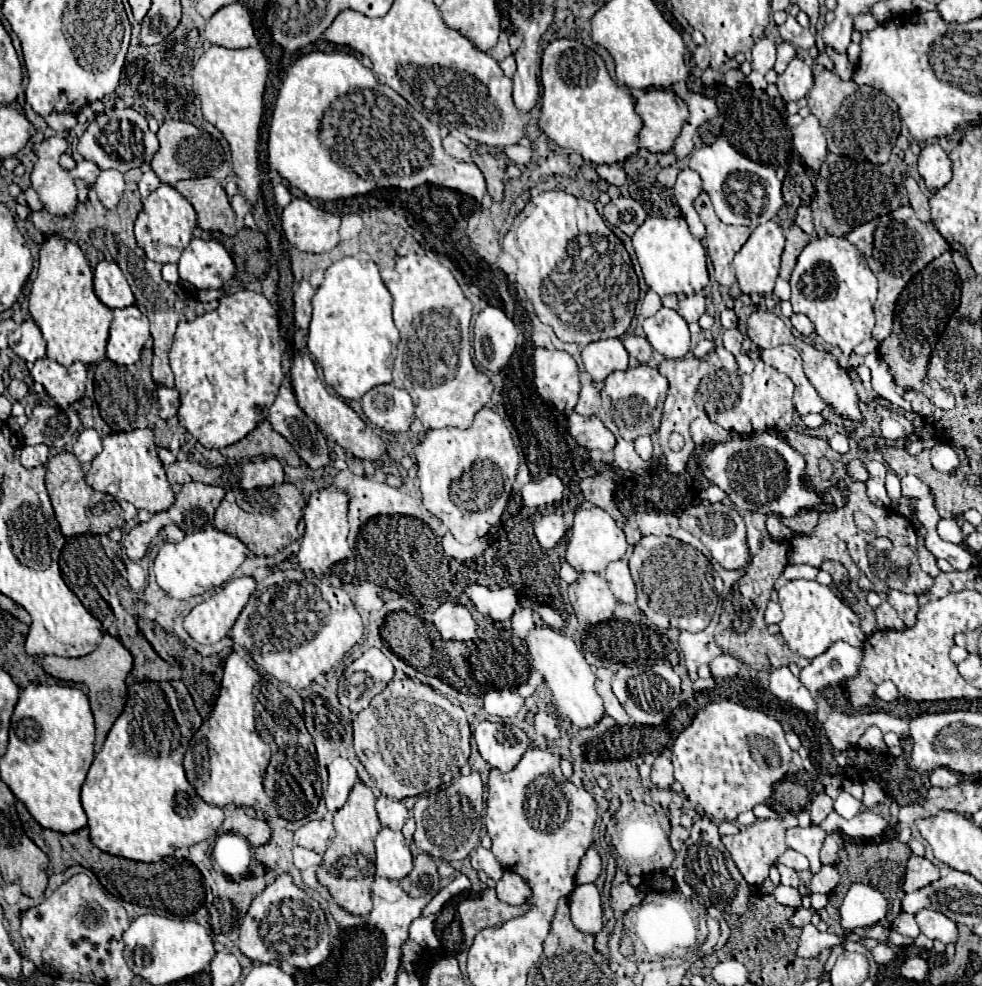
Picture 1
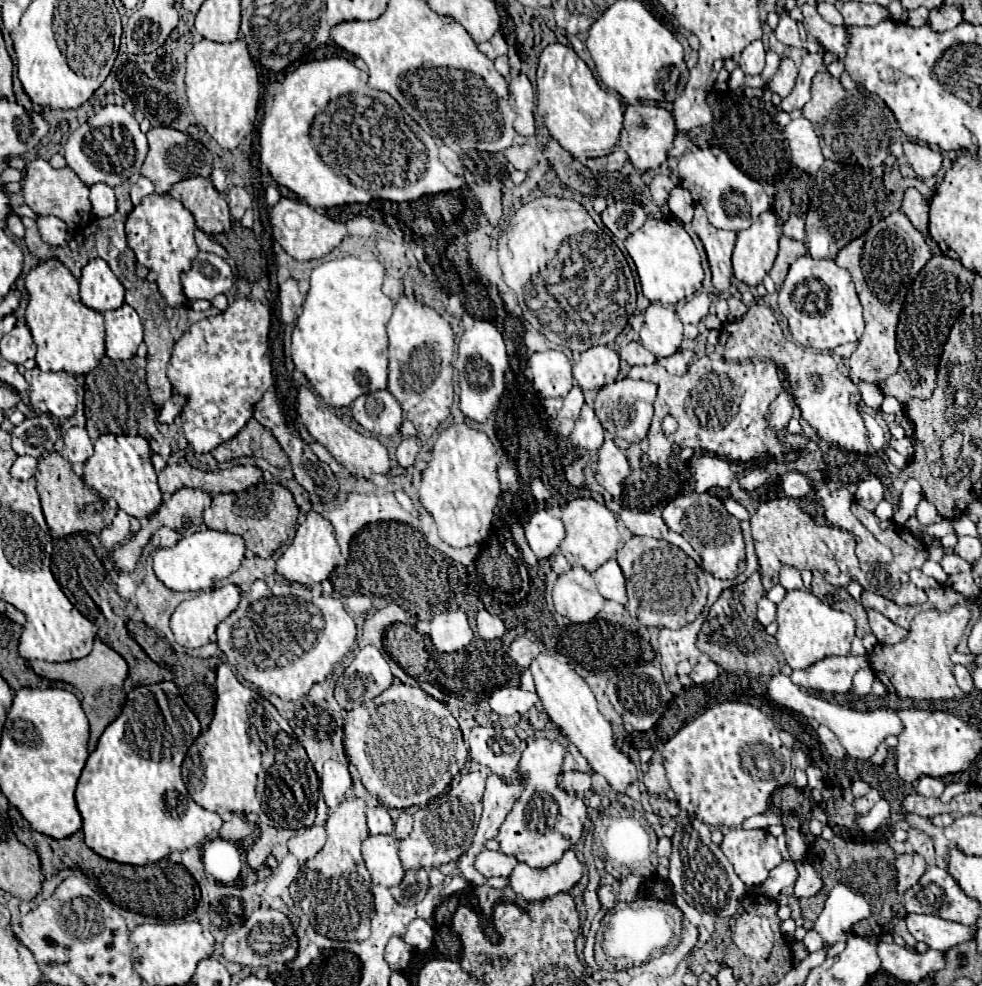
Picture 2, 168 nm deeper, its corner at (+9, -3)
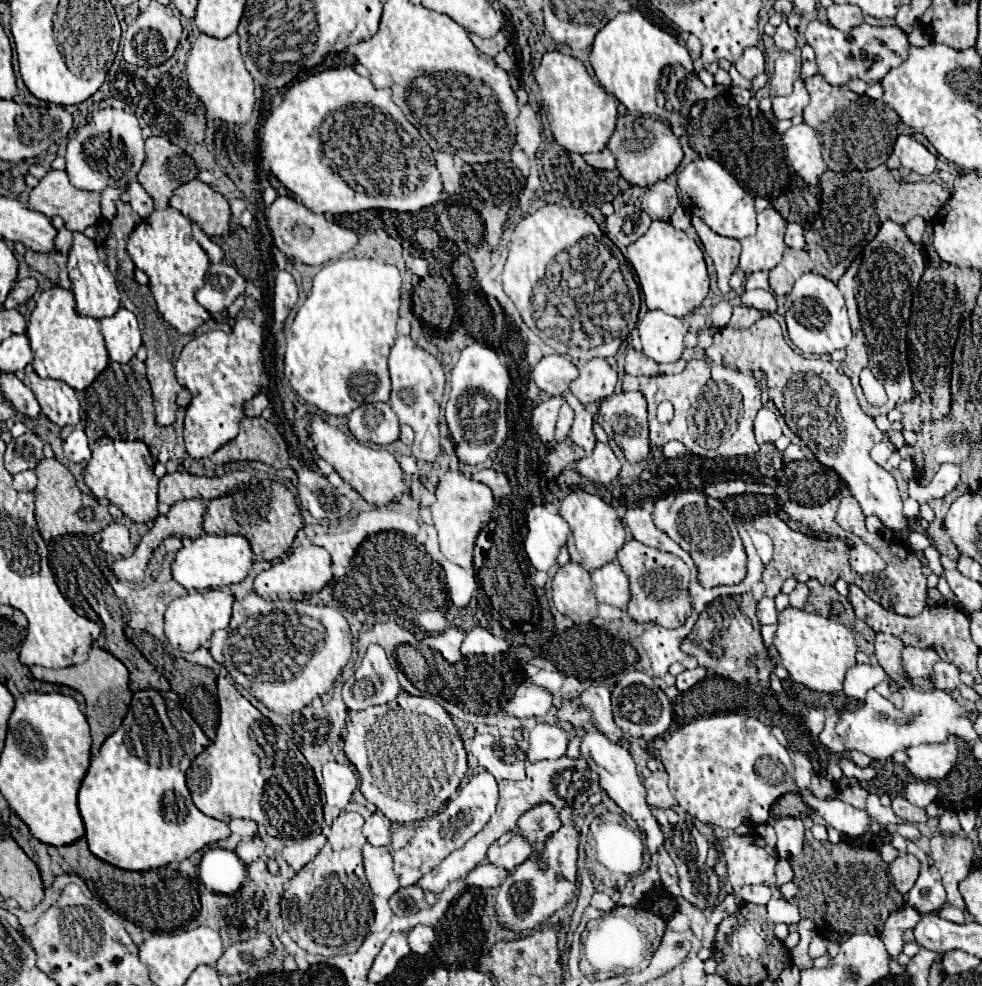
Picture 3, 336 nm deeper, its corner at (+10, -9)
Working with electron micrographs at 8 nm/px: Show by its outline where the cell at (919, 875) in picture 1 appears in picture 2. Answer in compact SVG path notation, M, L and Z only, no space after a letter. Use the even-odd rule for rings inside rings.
M903 853L897 855L895 869L897 869L897 891L899 895L903 895L925 873L925 859L917 853Z

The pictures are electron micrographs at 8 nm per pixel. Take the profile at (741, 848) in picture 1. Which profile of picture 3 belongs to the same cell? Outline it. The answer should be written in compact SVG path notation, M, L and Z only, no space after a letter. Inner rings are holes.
M758 833L736 835L720 841L724 851L724 863L728 869L728 883L734 891L744 885L774 883L774 865L778 861L776 849L768 847Z

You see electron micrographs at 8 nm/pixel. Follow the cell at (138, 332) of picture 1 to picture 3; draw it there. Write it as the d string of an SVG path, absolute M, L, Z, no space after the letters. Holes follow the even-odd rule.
M120 307L114 317L100 319L100 323L110 361L128 363L142 345L142 335L136 323L136 315Z

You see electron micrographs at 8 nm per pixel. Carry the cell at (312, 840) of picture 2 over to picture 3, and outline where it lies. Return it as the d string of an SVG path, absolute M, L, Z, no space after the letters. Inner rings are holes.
M310 833L305 838L289 842L282 855L294 871L300 871L308 861L312 861L320 853L325 843L326 837L322 833Z

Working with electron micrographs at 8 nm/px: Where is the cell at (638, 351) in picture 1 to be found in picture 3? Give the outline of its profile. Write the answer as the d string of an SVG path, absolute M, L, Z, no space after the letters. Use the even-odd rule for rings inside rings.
M630 347L624 361L624 371L628 375L658 375L658 363Z

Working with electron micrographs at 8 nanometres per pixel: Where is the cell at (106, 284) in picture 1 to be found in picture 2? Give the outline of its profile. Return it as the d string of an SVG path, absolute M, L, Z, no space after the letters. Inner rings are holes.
M101 257L91 259L83 267L79 285L81 285L81 293L79 293L81 303L99 313L117 309L125 303L123 285L115 277L115 273L109 269L107 261L103 261Z

